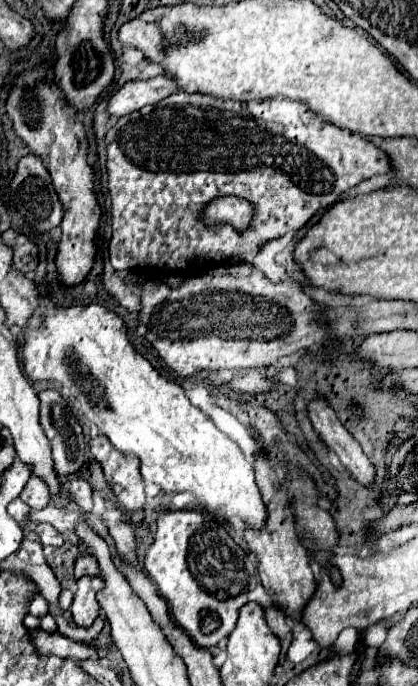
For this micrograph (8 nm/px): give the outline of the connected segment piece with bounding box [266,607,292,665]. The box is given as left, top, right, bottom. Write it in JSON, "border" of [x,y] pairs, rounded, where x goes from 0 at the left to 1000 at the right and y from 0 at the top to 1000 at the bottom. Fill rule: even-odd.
{"border":[[[656,885],[636,888],[636,908],[641,914],[651,917],[651,923],[670,931],[670,940],[675,940],[675,949],[670,949],[670,969],[679,964],[679,955],[684,955],[684,946],[694,943],[694,934],[699,934],[699,914],[684,902],[684,897]]]}

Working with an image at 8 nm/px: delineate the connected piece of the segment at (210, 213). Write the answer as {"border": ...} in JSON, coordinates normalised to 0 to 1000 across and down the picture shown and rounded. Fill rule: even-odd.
{"border":[[[517,287],[478,308],[478,319],[488,319],[488,325],[507,328],[517,322],[531,322],[565,331],[565,337],[589,337],[603,322],[603,313],[603,296],[565,287]]]}

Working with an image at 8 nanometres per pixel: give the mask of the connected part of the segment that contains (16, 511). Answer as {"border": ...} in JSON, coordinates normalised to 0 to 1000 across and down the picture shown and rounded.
{"border":[[[33,727],[33,730],[19,736],[19,751],[24,751],[53,771],[72,771],[72,768],[67,768],[72,739],[57,736],[48,727]]]}

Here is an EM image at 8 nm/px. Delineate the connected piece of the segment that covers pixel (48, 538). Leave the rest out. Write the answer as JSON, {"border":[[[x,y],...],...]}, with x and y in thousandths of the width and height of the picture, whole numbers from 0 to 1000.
{"border":[[[96,762],[96,768],[81,771],[96,792],[100,794],[129,794],[129,797],[144,797],[153,792],[153,783],[129,771],[129,768],[115,768],[115,762]]]}

